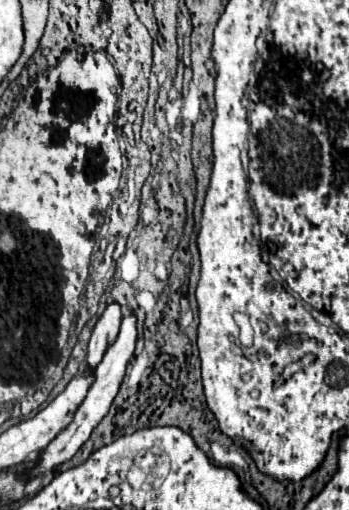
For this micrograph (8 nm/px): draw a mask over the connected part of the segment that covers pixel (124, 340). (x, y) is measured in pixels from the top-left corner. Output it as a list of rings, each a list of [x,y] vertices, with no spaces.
[[[129,310],[129,312],[123,316],[123,320],[121,320],[121,330],[119,330],[117,340],[107,348],[107,352],[103,354],[103,360],[99,362],[99,366],[97,366],[97,370],[95,370],[95,384],[91,386],[91,392],[87,392],[83,404],[77,408],[73,422],[71,422],[63,432],[59,432],[59,436],[55,436],[55,440],[51,440],[51,444],[43,450],[39,464],[31,470],[33,476],[39,476],[39,474],[43,474],[45,470],[51,470],[51,468],[55,468],[55,466],[59,466],[59,464],[71,460],[73,454],[75,454],[75,452],[83,446],[83,442],[91,436],[93,428],[105,418],[105,414],[109,412],[109,406],[111,406],[113,398],[117,396],[117,390],[119,390],[121,382],[123,382],[125,368],[127,368],[127,364],[129,364],[129,360],[131,360],[131,356],[133,356],[133,352],[135,352],[135,342],[137,342],[137,316],[135,316],[133,310]]]

